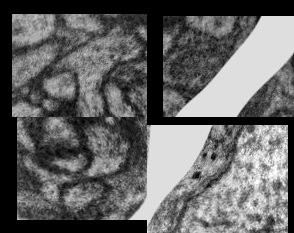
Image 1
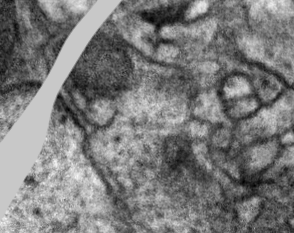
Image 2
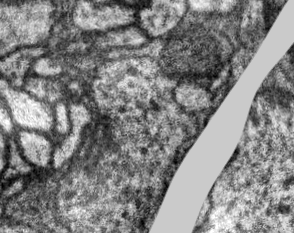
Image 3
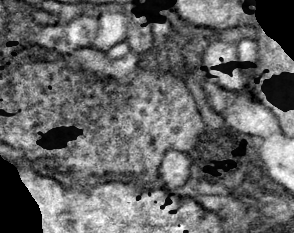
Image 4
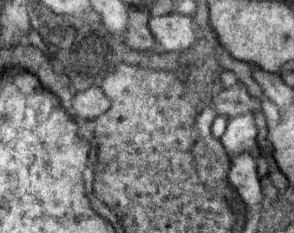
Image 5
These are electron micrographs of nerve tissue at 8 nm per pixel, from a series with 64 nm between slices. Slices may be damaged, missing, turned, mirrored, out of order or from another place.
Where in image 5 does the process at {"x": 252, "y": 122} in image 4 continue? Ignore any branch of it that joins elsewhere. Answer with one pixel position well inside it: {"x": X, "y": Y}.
{"x": 115, "y": 15}

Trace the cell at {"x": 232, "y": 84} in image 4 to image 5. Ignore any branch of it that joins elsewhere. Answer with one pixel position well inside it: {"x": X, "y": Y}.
{"x": 174, "y": 33}

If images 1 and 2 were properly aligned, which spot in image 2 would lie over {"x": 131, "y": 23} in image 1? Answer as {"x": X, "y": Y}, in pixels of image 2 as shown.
{"x": 178, "y": 22}

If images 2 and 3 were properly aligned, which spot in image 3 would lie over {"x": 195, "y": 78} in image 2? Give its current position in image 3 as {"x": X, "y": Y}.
{"x": 93, "y": 59}

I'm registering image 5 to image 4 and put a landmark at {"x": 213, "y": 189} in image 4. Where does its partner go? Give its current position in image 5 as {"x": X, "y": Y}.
{"x": 58, "y": 72}

